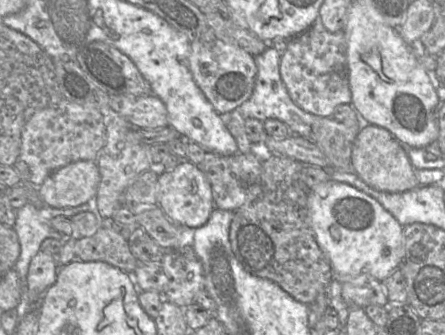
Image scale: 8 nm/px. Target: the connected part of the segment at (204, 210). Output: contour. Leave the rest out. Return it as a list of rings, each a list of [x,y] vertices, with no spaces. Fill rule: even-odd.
[[[186,158],[181,159],[173,170],[159,174],[157,205],[171,222],[194,230],[207,222],[215,208],[208,179],[197,165]]]

